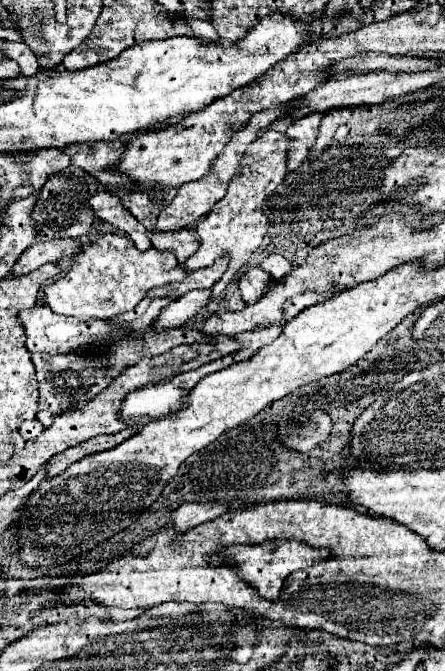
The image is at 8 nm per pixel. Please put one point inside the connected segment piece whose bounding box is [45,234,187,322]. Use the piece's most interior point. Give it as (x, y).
(108, 277)

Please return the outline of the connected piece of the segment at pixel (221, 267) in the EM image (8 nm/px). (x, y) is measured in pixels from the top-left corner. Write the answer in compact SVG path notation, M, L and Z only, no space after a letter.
M223 256L223 258L219 258L213 266L201 268L201 270L199 270L199 288L211 288L217 280L221 280L223 272L227 270L227 264L229 264L229 258Z

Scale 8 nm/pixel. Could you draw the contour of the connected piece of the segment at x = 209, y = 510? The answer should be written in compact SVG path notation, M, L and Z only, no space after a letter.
M185 502L181 504L171 518L171 526L175 526L179 532L187 532L193 526L213 520L219 514L223 514L223 506L217 502L209 502L209 504L201 504L201 502Z

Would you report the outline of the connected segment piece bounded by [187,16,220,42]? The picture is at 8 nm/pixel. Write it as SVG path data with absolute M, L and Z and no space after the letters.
M188 16L187 20L189 20L189 25L197 36L209 39L213 42L220 41L220 37L209 21L199 20L198 18L193 18L191 16Z

